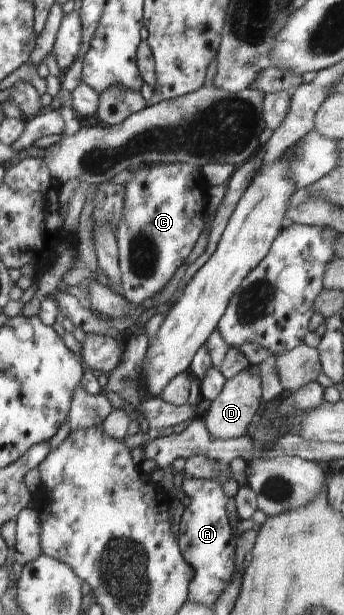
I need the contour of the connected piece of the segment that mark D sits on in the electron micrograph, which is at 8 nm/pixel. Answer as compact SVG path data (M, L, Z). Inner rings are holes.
M249 364L246 370L225 381L221 394L210 402L211 406L204 421L210 438L228 440L248 435L250 425L258 417L260 411L263 410L261 375L259 371L259 365Z

